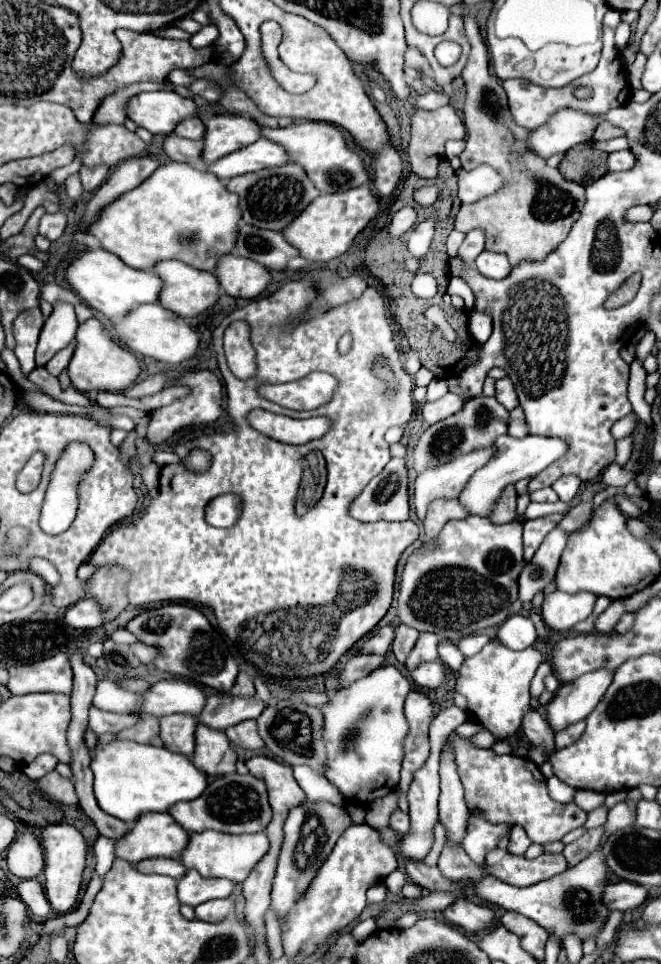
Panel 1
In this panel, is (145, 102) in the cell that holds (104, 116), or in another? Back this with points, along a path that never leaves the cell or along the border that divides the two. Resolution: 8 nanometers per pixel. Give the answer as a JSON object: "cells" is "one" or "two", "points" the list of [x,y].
{"cells":"two","points":[[127,118],[125,108],[127,102],[134,95],[139,95],[143,92],[167,90],[169,88]]}

